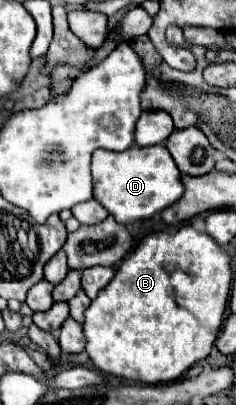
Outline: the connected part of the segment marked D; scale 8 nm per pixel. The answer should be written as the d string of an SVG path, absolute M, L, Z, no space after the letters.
M132 145L126 151L114 153L106 149L98 149L92 155L92 177L94 177L94 199L100 201L118 223L134 223L140 219L148 219L154 213L164 211L172 203L176 203L182 193L180 171L170 159L170 153L164 145L138 147Z

